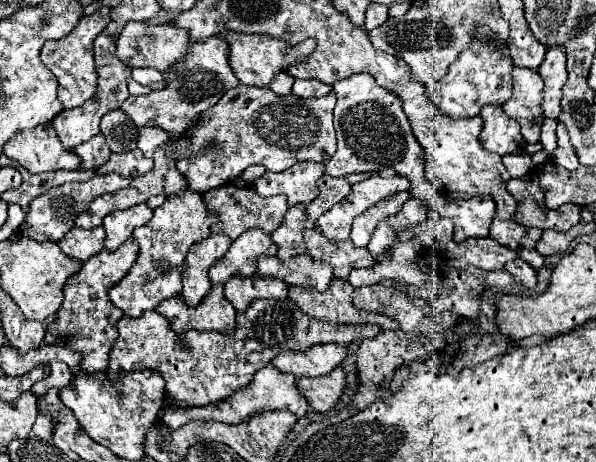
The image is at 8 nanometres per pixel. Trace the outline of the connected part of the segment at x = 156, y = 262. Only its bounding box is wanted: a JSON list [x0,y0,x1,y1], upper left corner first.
[110,188,214,318]

